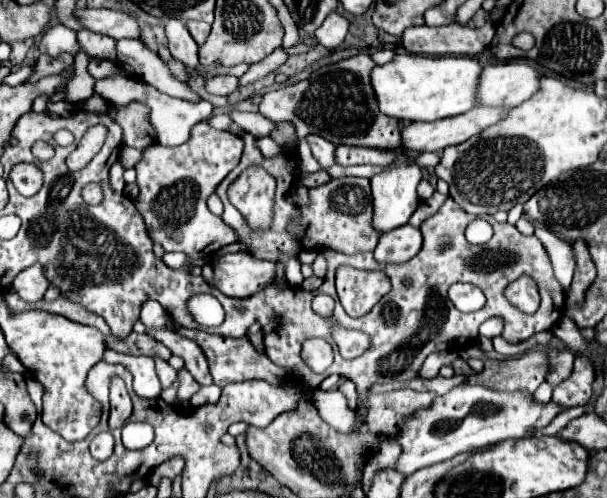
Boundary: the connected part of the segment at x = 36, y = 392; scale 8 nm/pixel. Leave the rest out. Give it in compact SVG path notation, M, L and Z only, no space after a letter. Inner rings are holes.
M27 378L27 390L29 390L29 396L31 396L31 400L35 402L37 410L41 410L41 396L43 396L43 388L41 388L41 384L37 384L35 380Z

